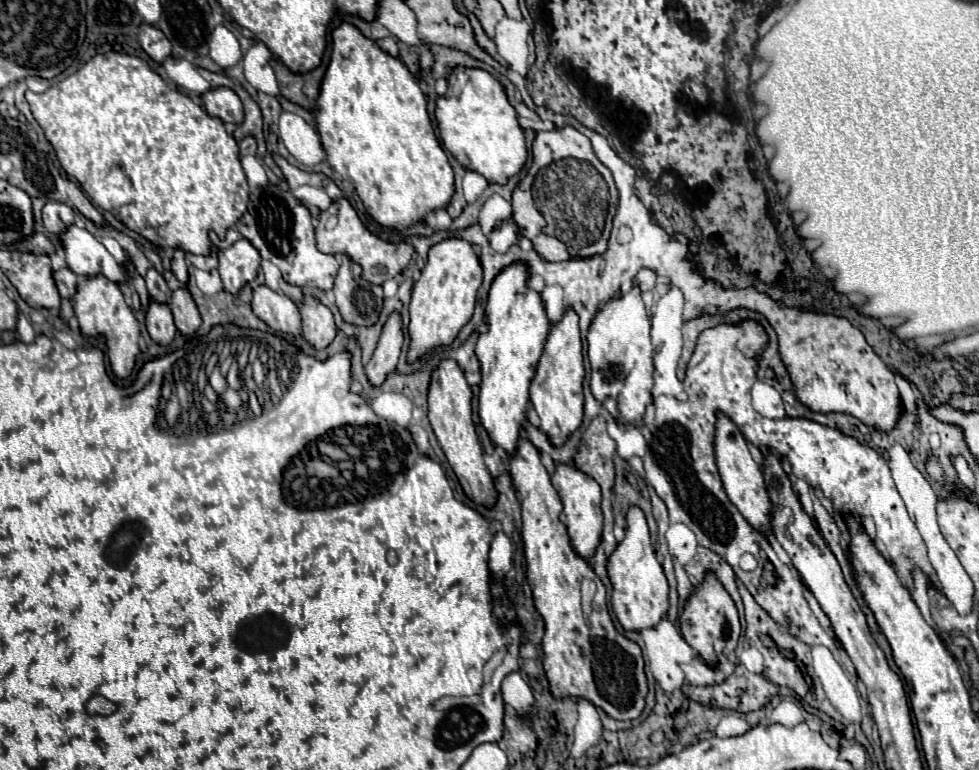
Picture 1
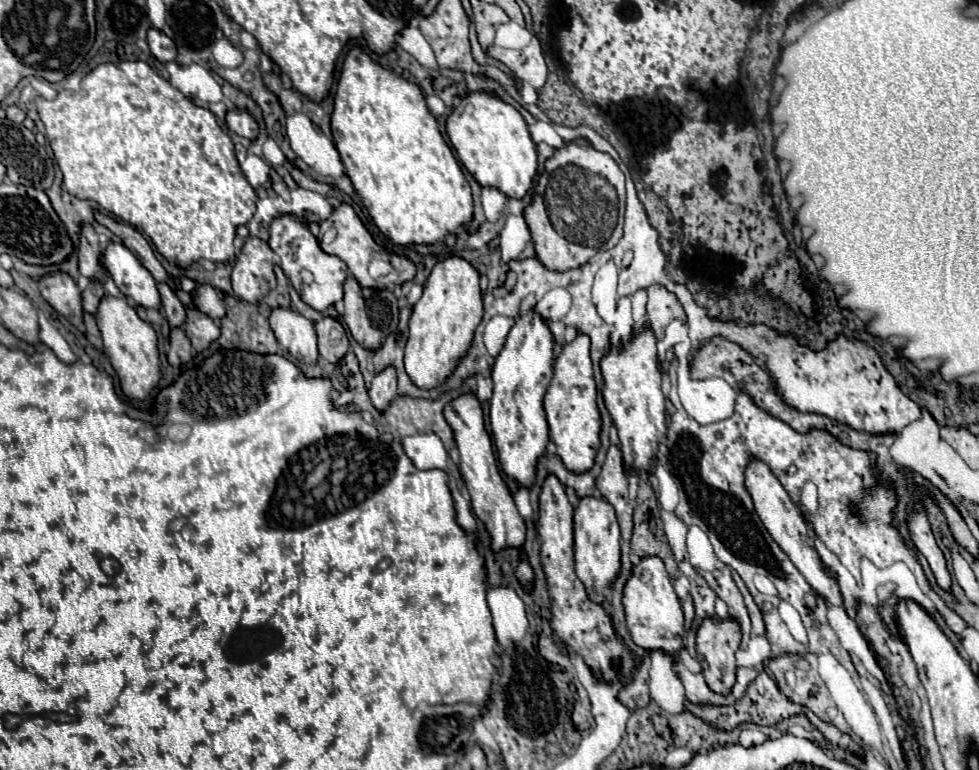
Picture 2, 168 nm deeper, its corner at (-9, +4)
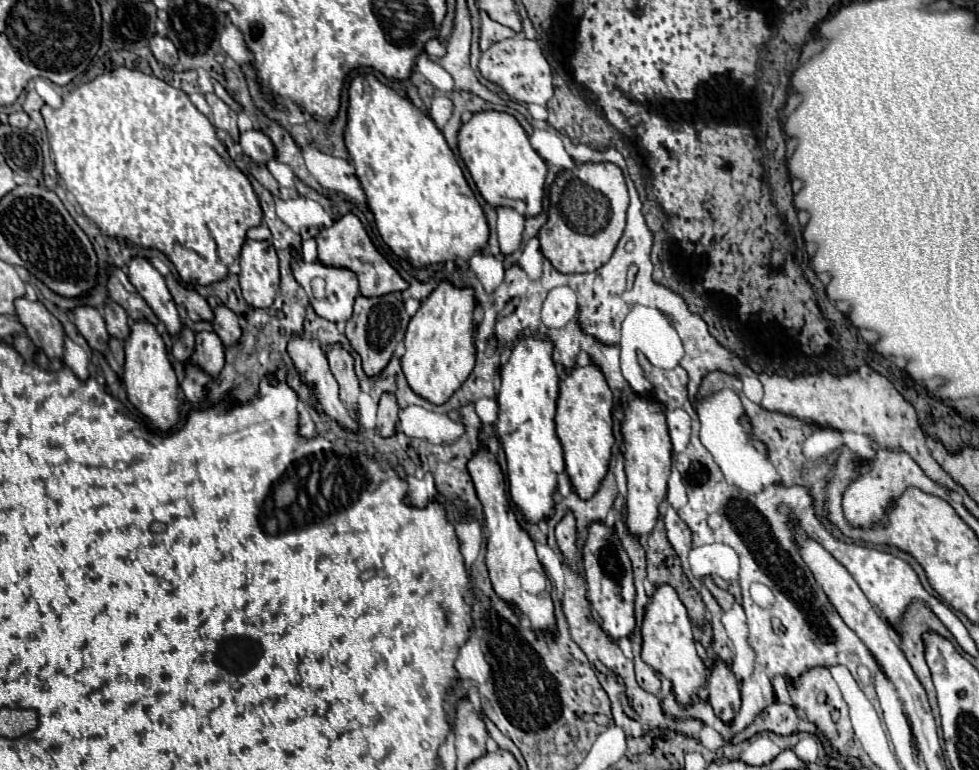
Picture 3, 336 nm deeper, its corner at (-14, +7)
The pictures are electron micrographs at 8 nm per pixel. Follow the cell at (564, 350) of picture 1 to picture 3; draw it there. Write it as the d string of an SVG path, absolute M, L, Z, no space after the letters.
M590 363L574 367L560 381L560 395L556 401L556 433L564 447L564 463L570 483L582 499L592 497L608 471L610 449L614 445L612 391L608 389L598 365Z

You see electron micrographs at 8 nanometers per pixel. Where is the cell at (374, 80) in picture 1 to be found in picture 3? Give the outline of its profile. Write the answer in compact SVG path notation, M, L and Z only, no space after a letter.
M374 73L356 75L348 87L348 123L344 129L344 139L356 167L356 177L366 193L368 207L374 213L376 227L384 243L398 257L408 259L414 267L426 267L448 259L454 261L456 257L468 261L486 245L488 225L484 211L464 179L464 173L442 131L408 97L402 97L388 85L380 83Z

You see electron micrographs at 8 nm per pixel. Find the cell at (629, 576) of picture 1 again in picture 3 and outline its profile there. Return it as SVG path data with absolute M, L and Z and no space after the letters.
M658 585L646 605L642 621L642 659L660 675L672 681L672 691L682 705L688 705L706 681L706 667L696 653L686 607L682 605L682 601L678 601L678 593L674 593L672 585Z

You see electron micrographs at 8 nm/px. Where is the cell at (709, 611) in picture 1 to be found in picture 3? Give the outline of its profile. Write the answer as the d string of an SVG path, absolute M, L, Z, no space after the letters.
M722 659L714 661L710 669L708 687L710 687L708 699L710 699L714 713L722 721L730 723L740 709L740 681L736 679L736 675L732 673L726 661Z

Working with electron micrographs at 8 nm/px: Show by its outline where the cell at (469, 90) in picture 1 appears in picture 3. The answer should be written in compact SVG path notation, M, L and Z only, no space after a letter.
M504 111L474 113L458 131L458 149L478 191L492 207L508 205L524 217L542 211L546 163L530 145L526 131L516 117Z

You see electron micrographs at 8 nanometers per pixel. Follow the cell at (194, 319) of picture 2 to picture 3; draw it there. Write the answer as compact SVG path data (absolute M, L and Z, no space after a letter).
M214 331L196 333L196 345L192 353L194 363L208 375L218 375L224 367L224 345Z

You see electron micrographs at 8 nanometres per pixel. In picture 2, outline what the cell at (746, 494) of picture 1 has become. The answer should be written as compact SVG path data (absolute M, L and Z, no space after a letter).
M753 462L749 464L747 472L745 472L745 482L749 488L749 494L753 496L757 514L761 518L761 522L765 524L767 532L773 536L773 540L779 544L779 548L791 558L791 562L797 566L797 570L805 576L805 580L809 582L809 586L817 592L817 596L825 598L825 602L833 604L833 606L845 606L839 584L835 574L831 572L831 568L827 568L815 548L813 538L809 536L807 530L807 522L801 516L799 508L793 504L793 500L789 500L789 494L785 492L785 488L779 484L779 480L769 472L769 468L765 468L765 464L761 462Z

